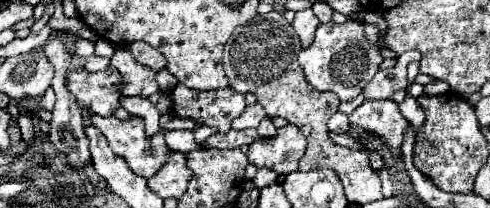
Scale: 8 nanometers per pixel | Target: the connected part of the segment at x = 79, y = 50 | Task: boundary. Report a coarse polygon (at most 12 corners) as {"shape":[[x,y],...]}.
{"shape":[[77,40],[73,54],[89,58],[95,50],[93,42]]}

